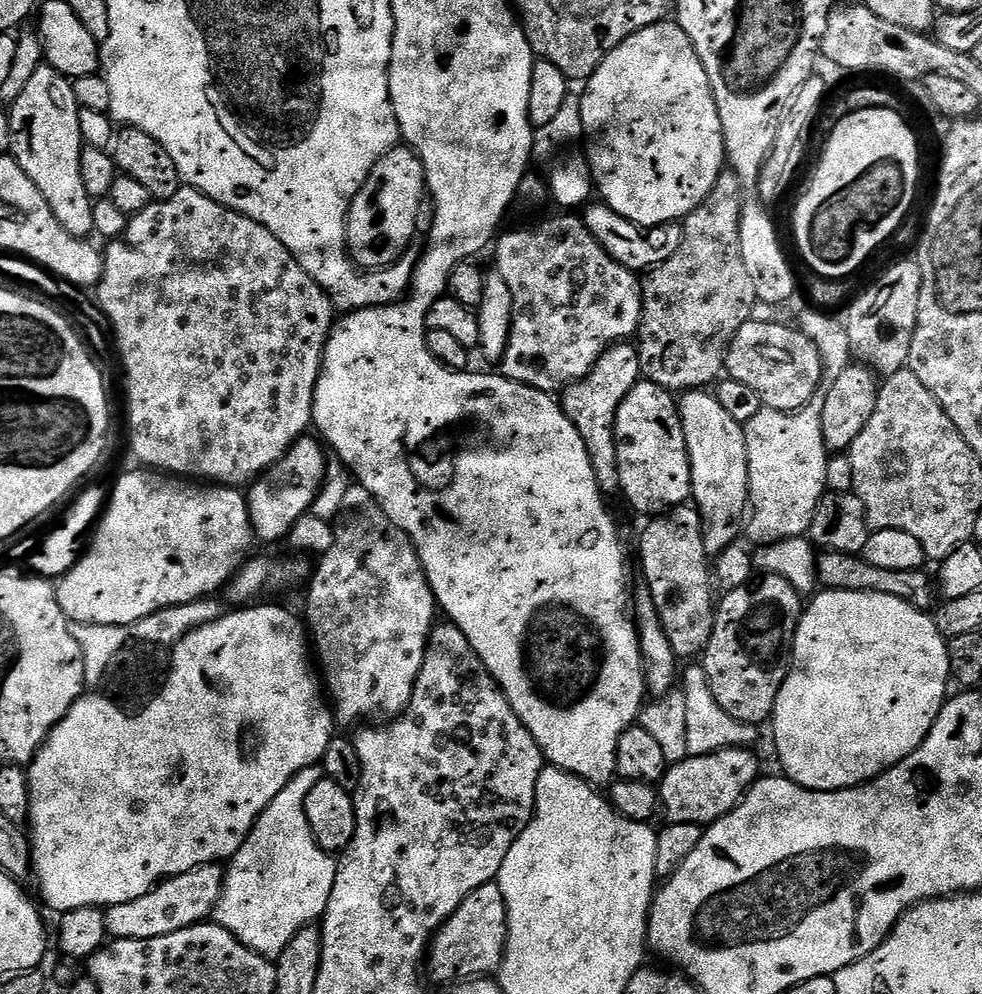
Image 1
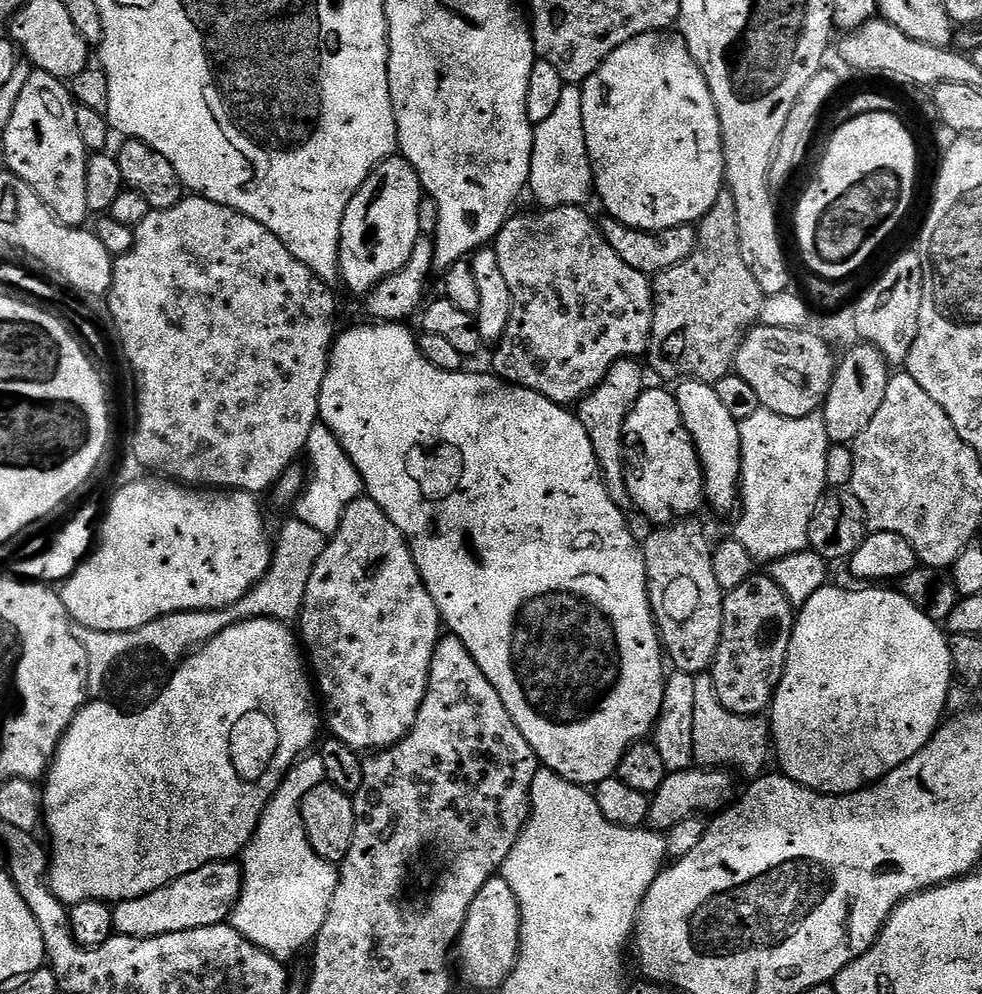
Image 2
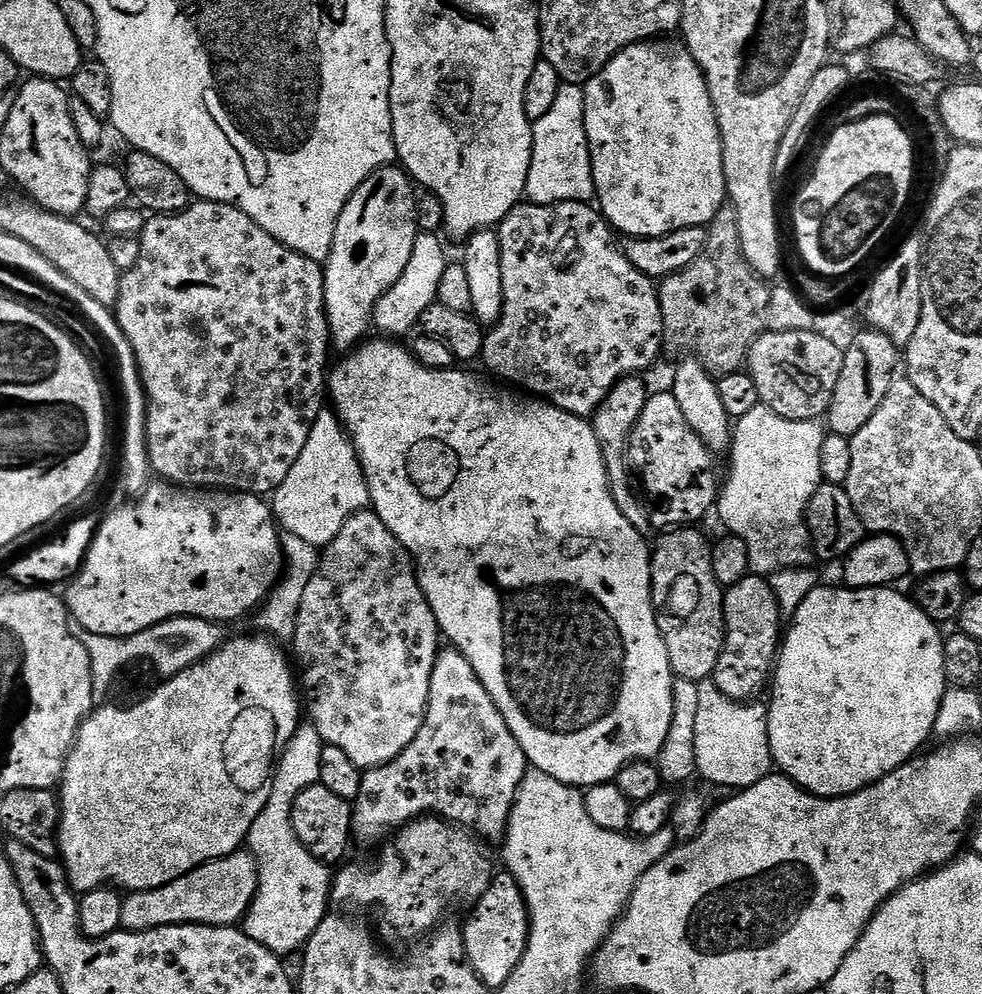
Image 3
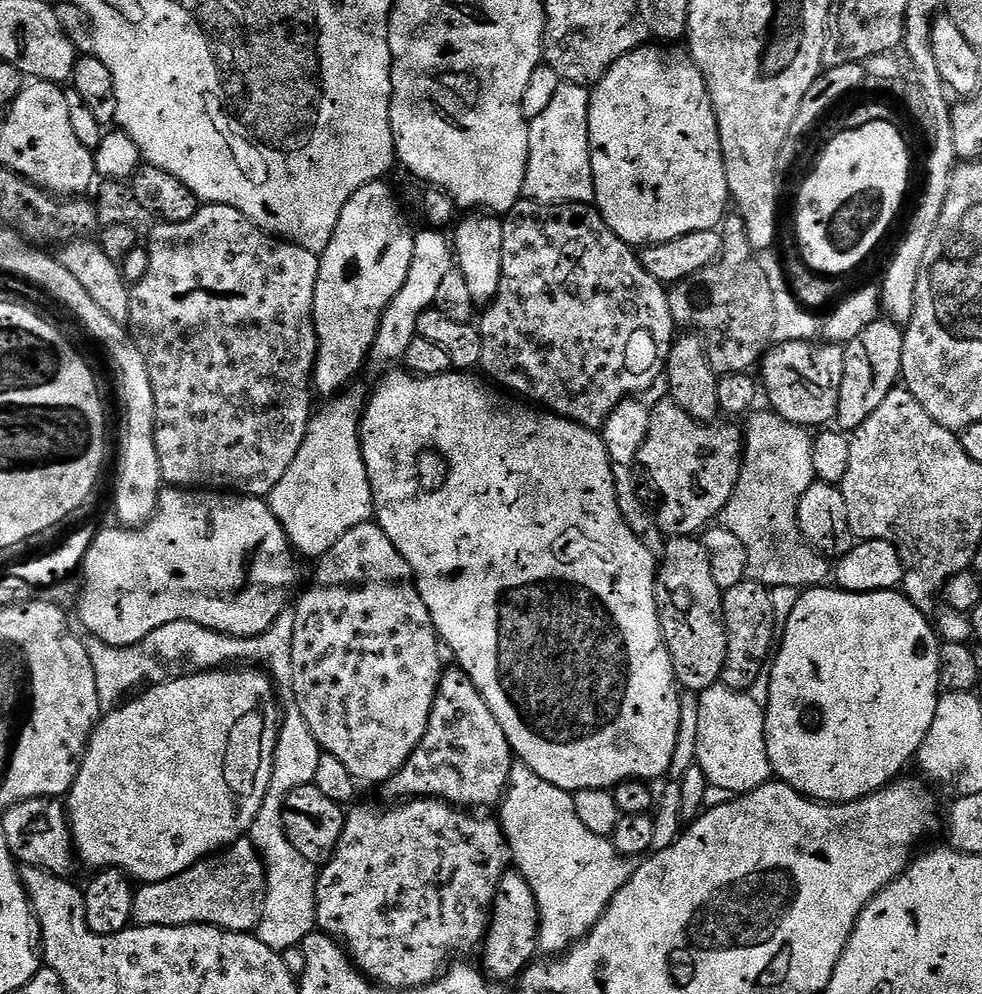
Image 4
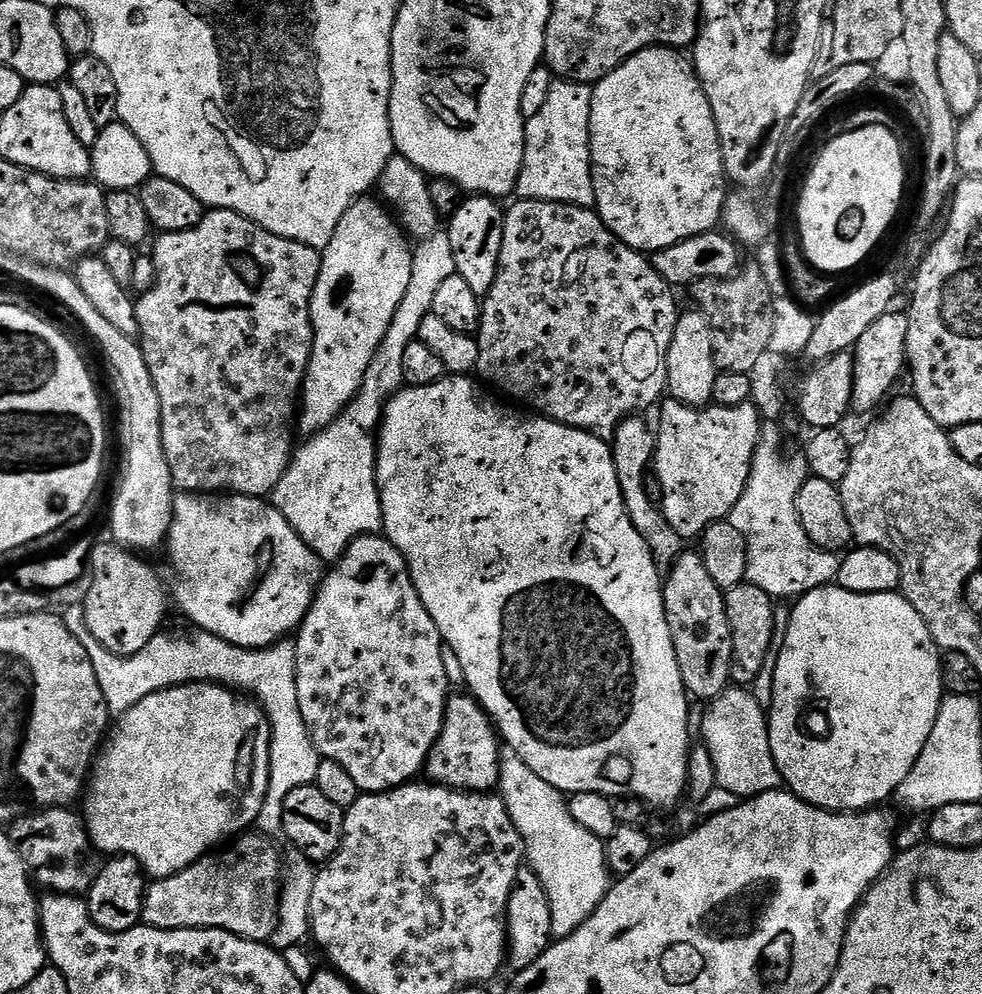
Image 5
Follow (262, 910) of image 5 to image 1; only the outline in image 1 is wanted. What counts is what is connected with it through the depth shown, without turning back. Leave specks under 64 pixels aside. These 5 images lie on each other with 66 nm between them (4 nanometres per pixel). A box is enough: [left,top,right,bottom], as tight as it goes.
[105,863,225,940]

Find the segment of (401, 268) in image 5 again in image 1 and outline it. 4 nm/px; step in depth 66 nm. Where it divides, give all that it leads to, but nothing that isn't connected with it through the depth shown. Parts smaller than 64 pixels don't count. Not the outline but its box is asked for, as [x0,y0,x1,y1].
[348,146,426,269]

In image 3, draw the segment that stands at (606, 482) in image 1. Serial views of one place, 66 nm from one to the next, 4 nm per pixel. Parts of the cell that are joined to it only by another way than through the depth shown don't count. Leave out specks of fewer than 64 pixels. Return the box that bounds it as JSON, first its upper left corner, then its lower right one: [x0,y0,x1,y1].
[590,375,653,534]

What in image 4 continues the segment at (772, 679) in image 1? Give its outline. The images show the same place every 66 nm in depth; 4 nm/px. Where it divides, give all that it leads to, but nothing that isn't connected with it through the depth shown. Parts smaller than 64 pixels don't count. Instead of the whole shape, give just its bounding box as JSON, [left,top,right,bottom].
[722,578,776,693]

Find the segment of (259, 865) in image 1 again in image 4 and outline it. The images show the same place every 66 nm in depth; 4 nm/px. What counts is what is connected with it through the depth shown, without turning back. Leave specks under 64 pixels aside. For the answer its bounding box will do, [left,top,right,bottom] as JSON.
[250,702,320,977]

